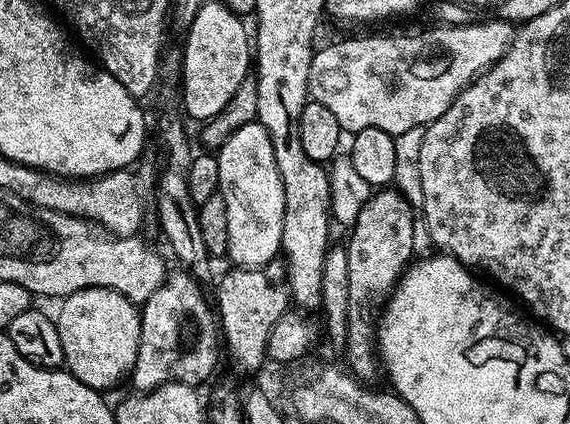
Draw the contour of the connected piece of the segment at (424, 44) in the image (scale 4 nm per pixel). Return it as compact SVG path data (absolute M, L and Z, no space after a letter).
M474 19L471 20L469 25L442 25L441 27L434 27L438 29L426 29L423 33L414 33L411 37L350 37L347 41L338 41L335 45L326 45L323 49L321 46L315 52L308 71L309 96L315 101L324 103L324 107L328 107L328 111L332 111L332 115L336 115L336 123L340 123L340 127L350 135L358 133L364 127L380 127L380 131L397 134L409 131L412 127L430 125L436 119L440 119L440 115L444 115L444 111L448 111L448 107L461 95L462 90L470 82L476 80L487 69L491 69L508 51L516 32L515 26L511 22L501 19L493 20L478 21L478 19Z

